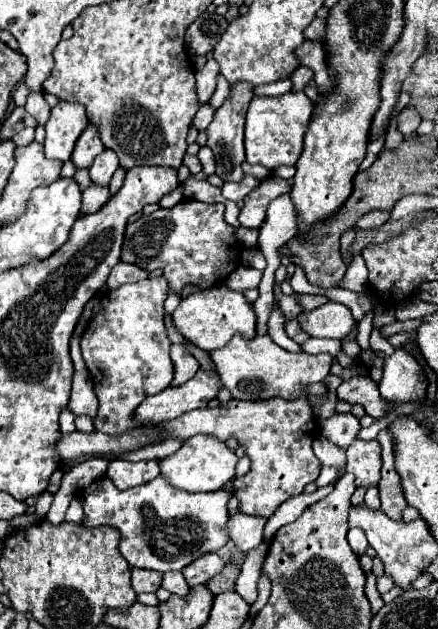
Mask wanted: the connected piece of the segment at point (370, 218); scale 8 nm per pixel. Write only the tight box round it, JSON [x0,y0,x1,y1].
[356,211,390,229]

